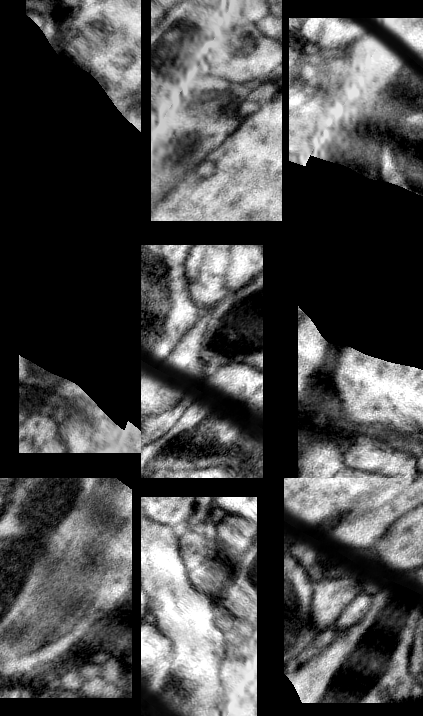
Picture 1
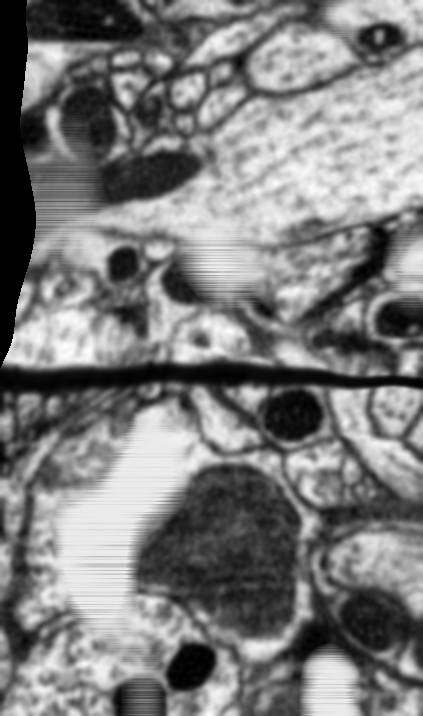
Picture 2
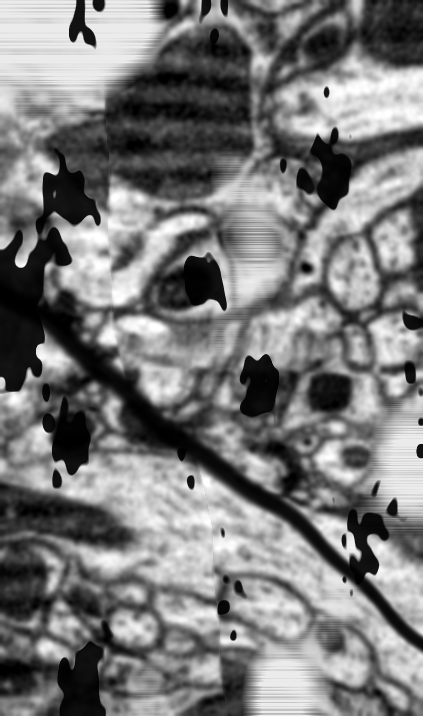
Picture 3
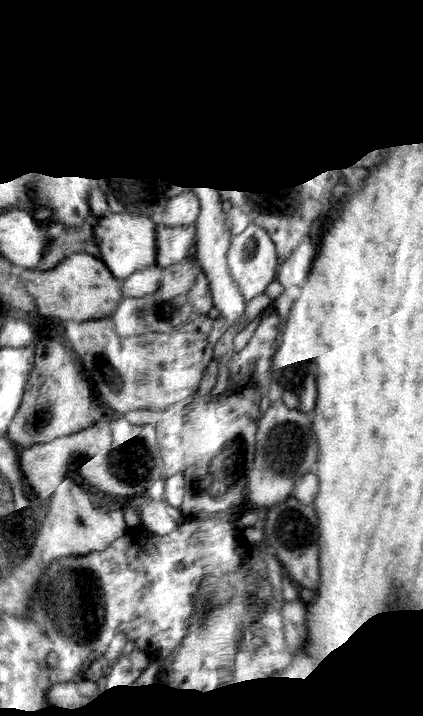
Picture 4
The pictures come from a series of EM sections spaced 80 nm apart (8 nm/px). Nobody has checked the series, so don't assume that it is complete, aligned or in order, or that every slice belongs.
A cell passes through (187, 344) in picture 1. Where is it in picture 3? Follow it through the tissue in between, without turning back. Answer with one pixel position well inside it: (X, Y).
(168, 239)

